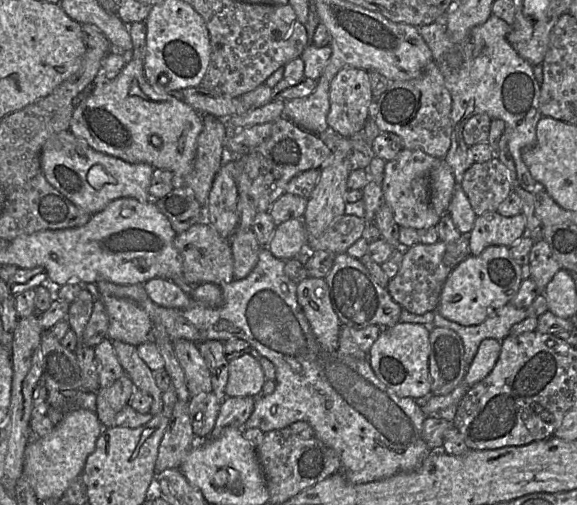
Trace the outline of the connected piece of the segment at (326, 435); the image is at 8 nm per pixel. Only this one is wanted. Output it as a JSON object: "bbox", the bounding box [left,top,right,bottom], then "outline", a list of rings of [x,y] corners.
{"bbox":[154,247,469,484],"outline":[[[262,247],[258,262],[247,277],[219,285],[224,300],[221,307],[211,308],[198,303],[193,303],[187,309],[159,306],[156,307],[154,322],[164,326],[173,342],[179,339],[195,343],[207,340],[225,342],[232,338],[242,339],[274,364],[275,390],[270,395],[256,397],[254,410],[243,425],[242,431],[257,428],[267,433],[289,427],[298,421],[305,421],[313,428],[314,437],[337,453],[341,462],[340,472],[353,484],[378,481],[416,469],[431,453],[422,436],[425,419],[450,406],[458,406],[469,387],[462,381],[448,395],[430,395],[421,408],[414,399],[399,397],[386,387],[376,377],[368,358],[356,359],[338,351],[326,351],[314,336],[298,303],[297,284],[286,276],[284,267],[284,260],[274,257],[267,247]]]}

